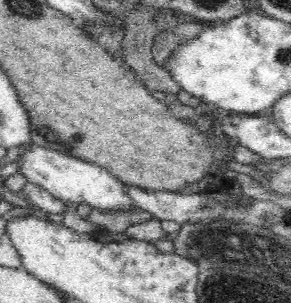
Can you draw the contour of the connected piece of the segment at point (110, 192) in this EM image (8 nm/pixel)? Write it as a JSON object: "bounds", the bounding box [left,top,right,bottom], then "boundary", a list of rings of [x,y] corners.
{"bounds":[18,142,137,211],"boundary":[[[31,142],[24,153],[18,158],[19,172],[26,176],[28,182],[32,182],[46,192],[53,194],[56,200],[61,200],[64,204],[76,204],[81,209],[101,211],[133,211],[137,205],[133,203],[133,198],[129,198],[125,183],[113,176],[108,170],[99,168],[95,164],[81,160],[77,157],[67,155],[53,149],[35,145]]]}

